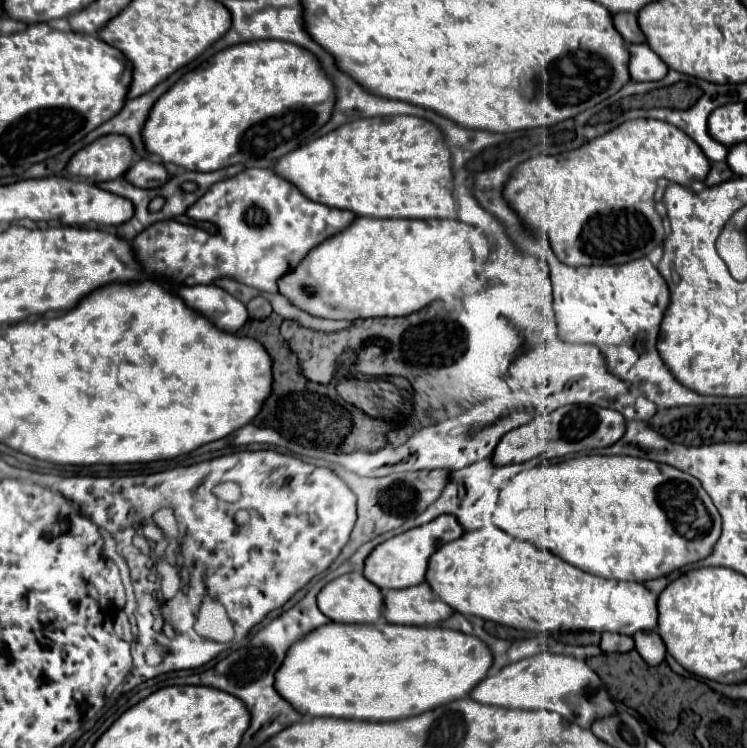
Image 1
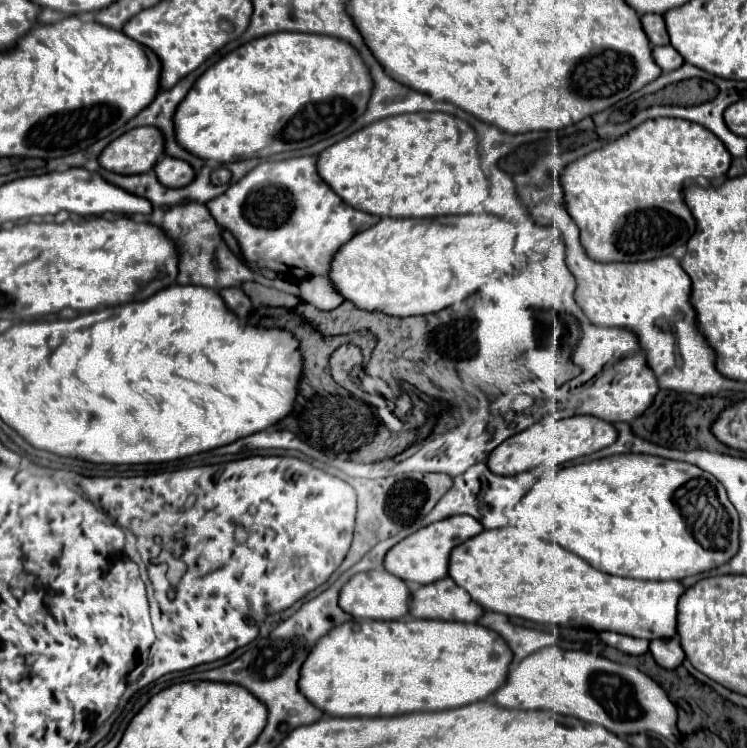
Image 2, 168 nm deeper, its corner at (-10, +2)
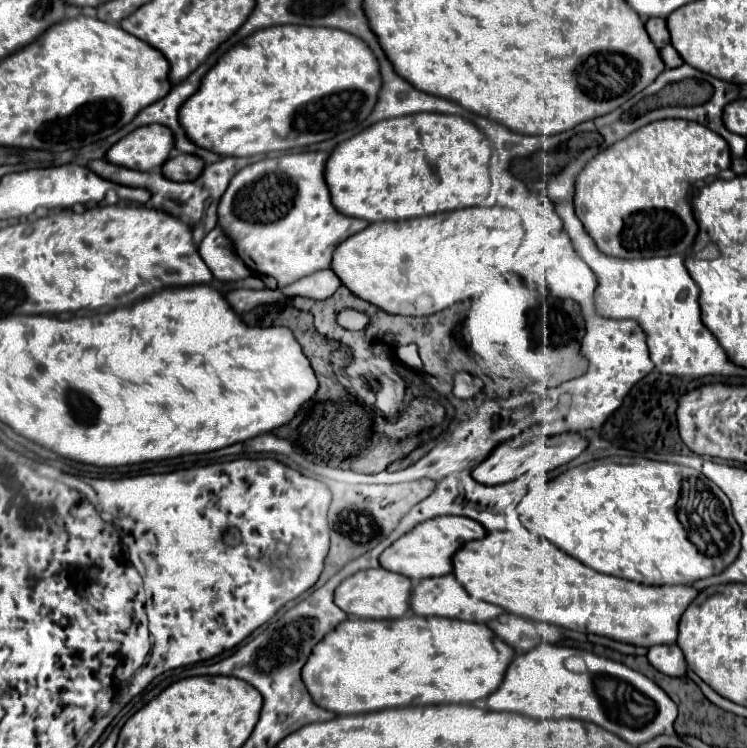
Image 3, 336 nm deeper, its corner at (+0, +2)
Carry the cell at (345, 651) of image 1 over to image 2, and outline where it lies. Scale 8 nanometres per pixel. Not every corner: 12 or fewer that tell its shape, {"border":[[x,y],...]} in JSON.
{"border":[[348,620],[298,688],[326,716],[466,706],[512,652],[478,624]]}

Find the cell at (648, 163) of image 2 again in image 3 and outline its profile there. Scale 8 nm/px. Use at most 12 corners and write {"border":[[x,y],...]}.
{"border":[[652,122],[588,162],[576,216],[608,256],[684,254],[690,186],[728,142]]}

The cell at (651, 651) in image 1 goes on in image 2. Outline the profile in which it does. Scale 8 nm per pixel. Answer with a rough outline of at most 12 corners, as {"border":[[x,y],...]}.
{"border":[[658,638],[650,652],[662,668],[676,668],[684,660],[680,640]]}

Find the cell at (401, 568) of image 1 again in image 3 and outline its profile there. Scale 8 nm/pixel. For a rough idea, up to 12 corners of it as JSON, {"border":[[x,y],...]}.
{"border":[[472,518],[418,524],[380,556],[414,582],[452,572],[486,530]]}

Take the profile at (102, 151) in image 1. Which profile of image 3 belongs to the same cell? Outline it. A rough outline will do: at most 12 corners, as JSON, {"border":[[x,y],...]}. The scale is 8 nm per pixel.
{"border":[[168,126],[136,128],[108,160],[132,170],[160,168],[174,150]]}

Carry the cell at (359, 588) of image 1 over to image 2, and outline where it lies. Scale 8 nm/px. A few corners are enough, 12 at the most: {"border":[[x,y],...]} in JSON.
{"border":[[386,570],[360,572],[340,590],[352,618],[400,620],[410,592]]}

